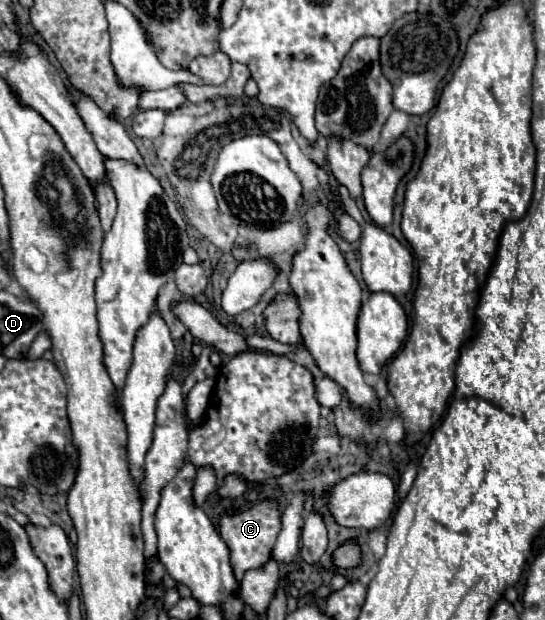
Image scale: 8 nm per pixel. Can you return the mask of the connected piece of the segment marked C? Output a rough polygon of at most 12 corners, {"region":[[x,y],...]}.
{"region":[[275,499],[227,509],[219,533],[237,581],[271,559],[281,531]]}

